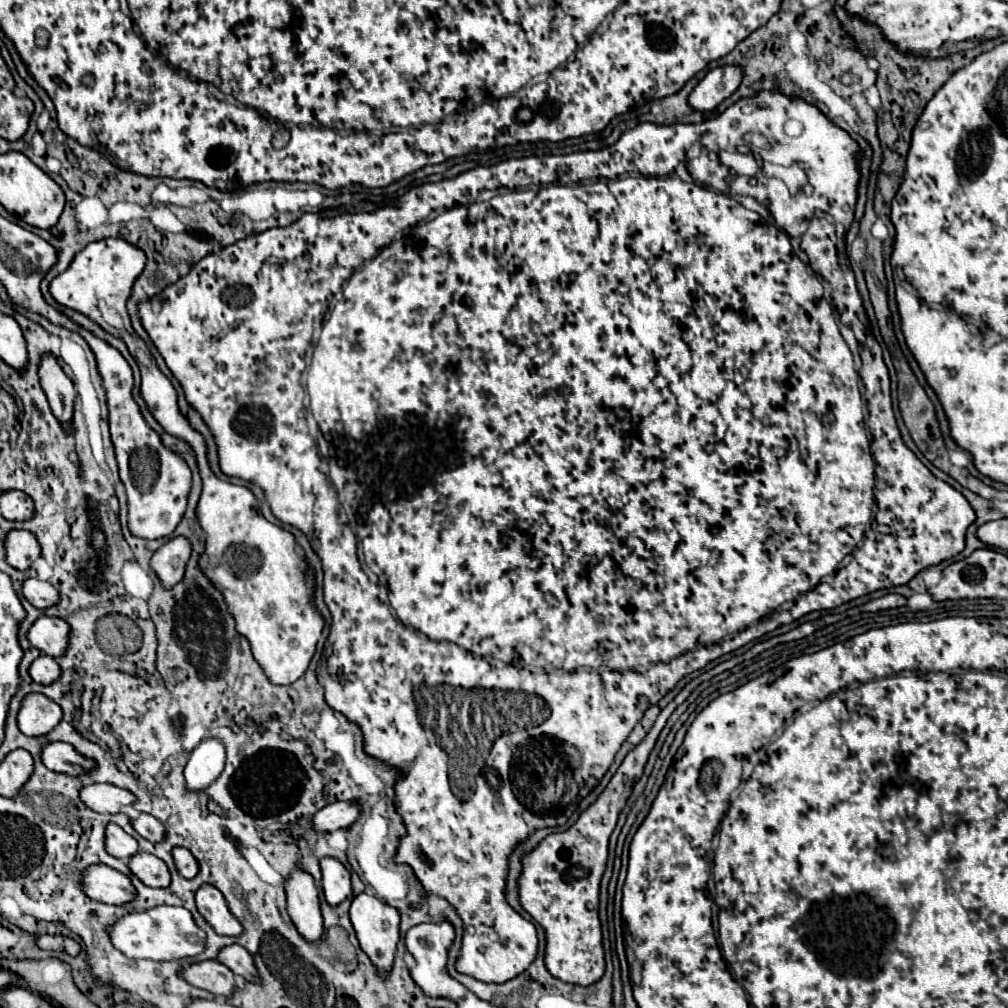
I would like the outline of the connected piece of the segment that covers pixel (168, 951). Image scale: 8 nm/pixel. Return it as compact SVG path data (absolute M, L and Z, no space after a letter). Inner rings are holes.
M159 905L147 911L133 911L109 925L107 933L113 947L131 959L169 961L195 957L197 953L201 953L201 949L205 949L205 933L195 925L191 913L185 907Z

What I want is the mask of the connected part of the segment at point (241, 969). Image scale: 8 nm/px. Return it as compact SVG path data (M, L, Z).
M229 945L223 947L217 955L217 959L229 967L235 975L247 979L247 981L257 981L257 971L253 969L253 957L249 957L249 951L241 945Z

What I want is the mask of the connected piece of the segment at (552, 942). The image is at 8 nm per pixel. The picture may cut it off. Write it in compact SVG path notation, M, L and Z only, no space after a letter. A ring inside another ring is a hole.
M805 622L785 634L757 642L745 654L734 656L690 681L659 713L659 717L653 723L647 737L633 751L627 753L627 757L623 759L617 773L611 777L605 791L579 815L579 819L567 831L549 833L531 853L521 855L523 869L517 879L519 903L545 929L545 939L547 939L545 967L553 977L557 977L565 983L573 983L573 985L591 985L591 983L599 981L605 973L605 955L597 907L599 907L599 881L603 877L607 863L607 843L609 843L609 835L615 829L617 817L627 803L627 797L629 797L633 785L643 775L643 767L647 763L647 757L649 757L651 749L655 747L655 741L657 741L661 729L665 727L665 721L701 683L732 669L745 660L758 657L763 651L778 644L807 637L813 634L816 629L814 622Z

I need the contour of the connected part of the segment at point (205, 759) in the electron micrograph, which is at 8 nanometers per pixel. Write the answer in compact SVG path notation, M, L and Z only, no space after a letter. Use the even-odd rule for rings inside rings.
M205 739L199 747L189 755L185 765L185 787L189 791L207 789L223 771L225 763L225 747L217 739Z

